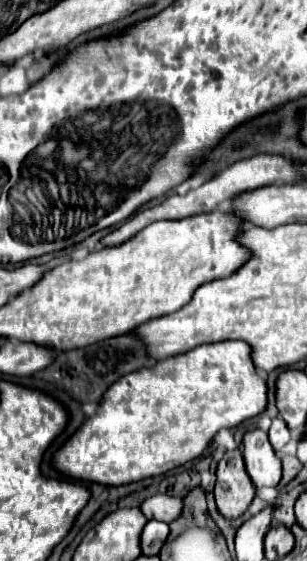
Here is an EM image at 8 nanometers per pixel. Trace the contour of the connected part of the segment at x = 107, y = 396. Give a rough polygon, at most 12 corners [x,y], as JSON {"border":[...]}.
{"border":[[244,341],[118,379],[54,453],[128,485],[266,409]]}

